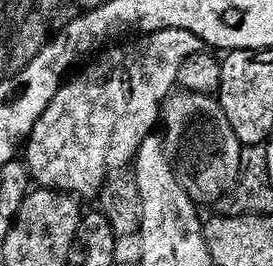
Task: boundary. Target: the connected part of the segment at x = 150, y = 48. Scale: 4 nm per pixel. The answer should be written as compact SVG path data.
M158 28L155 32L144 32L136 37L136 40L127 40L116 48L104 47L91 58L96 60L88 59L74 75L64 79L49 106L41 110L41 118L37 118L25 141L27 171L38 187L56 188L59 192L70 192L79 198L98 197L107 177L126 169L123 167L134 161L143 139L152 135L154 128L151 127L160 123L161 105L177 84L178 66L189 54L204 51L205 48L197 34L180 28Z

